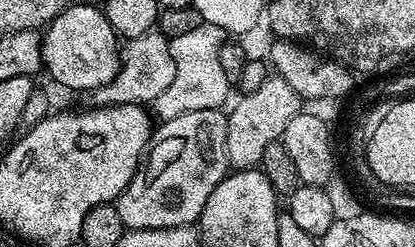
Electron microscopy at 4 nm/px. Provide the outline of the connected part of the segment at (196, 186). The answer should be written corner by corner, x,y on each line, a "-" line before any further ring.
223,109
186,112
160,127
139,170
114,203
128,230
161,230
196,224
206,200
230,173
226,152
228,114

